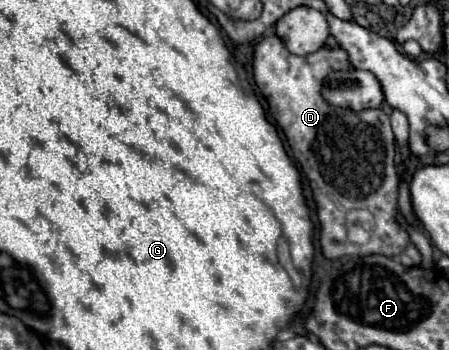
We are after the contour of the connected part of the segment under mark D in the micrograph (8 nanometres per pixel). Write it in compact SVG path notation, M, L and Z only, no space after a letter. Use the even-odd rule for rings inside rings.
M278 36L262 38L254 48L254 80L268 100L276 122L282 126L294 158L302 164L308 176L322 224L320 244L324 256L396 256L406 248L410 238L408 232L394 220L398 172L394 160L396 142L390 128L390 118L380 108L354 112L350 108L332 106L322 98L322 84L332 70L354 70L342 48L328 48L330 46L322 46L318 52L308 56L296 56L288 52ZM352 208L368 210L376 220L372 238L362 246L338 242L338 222L344 222L346 212Z

